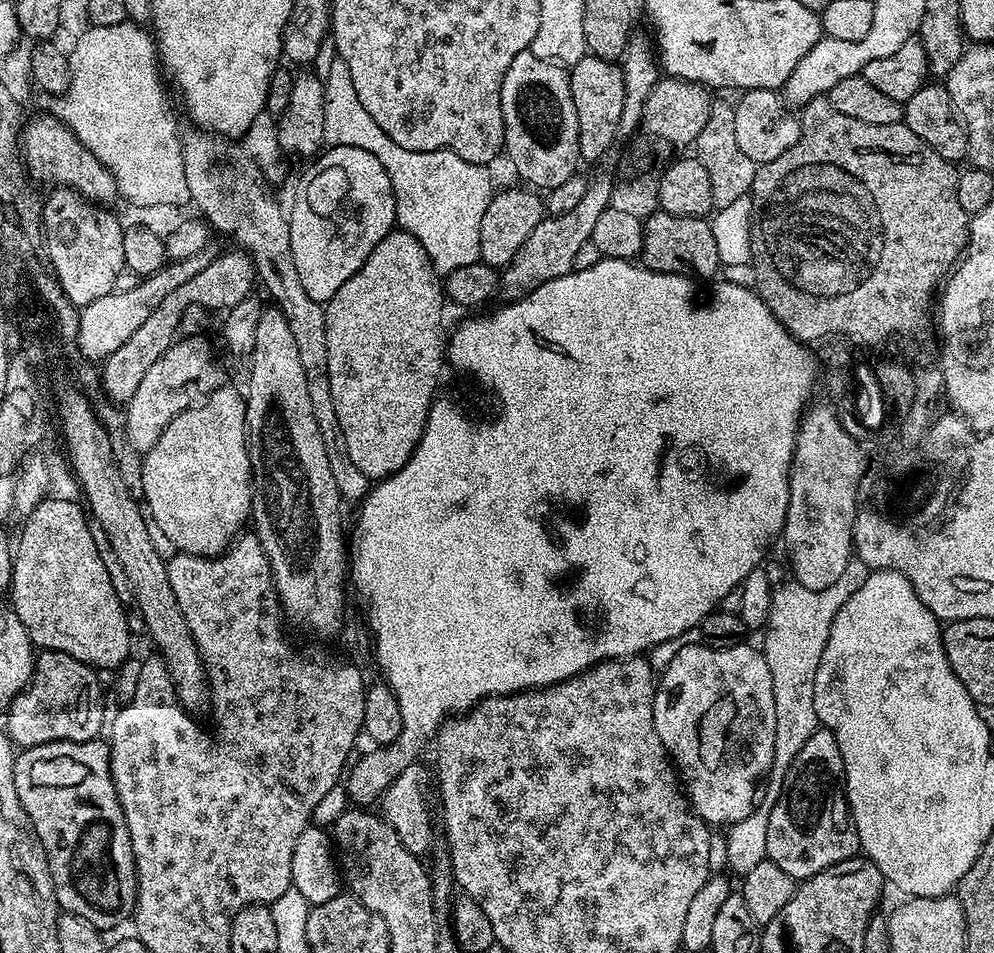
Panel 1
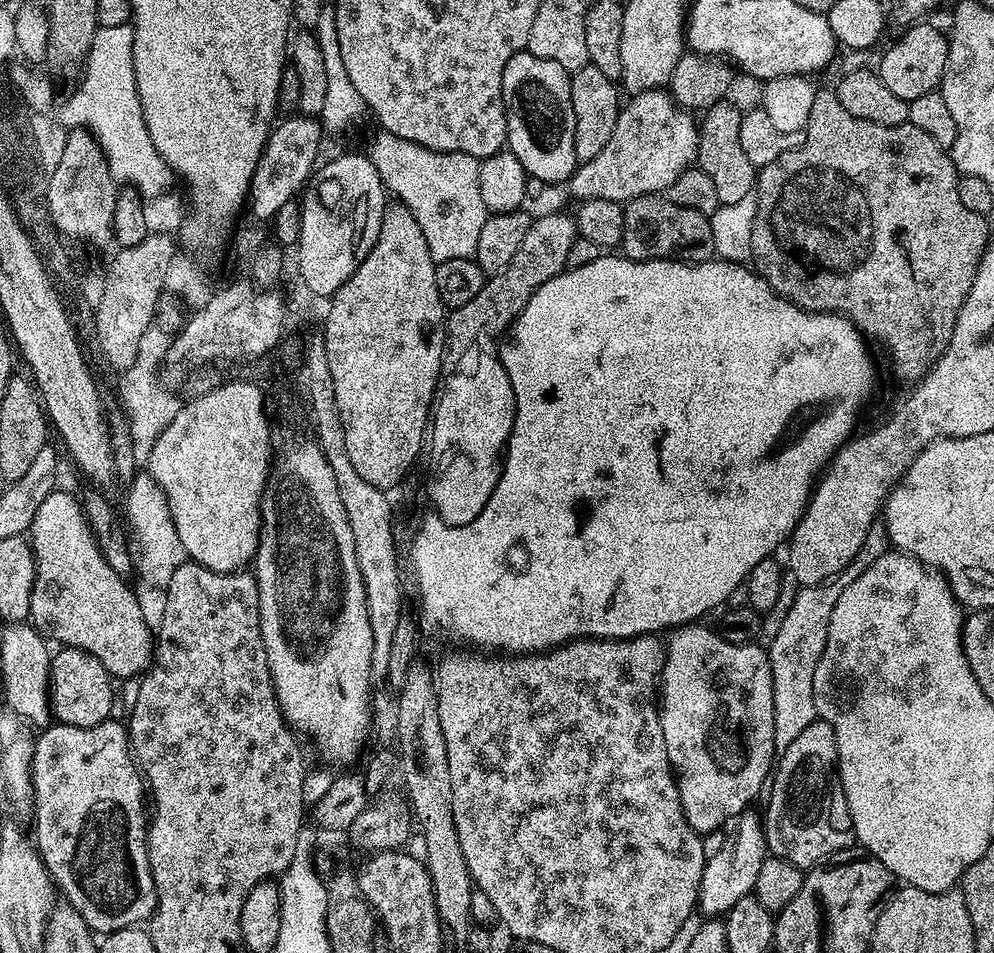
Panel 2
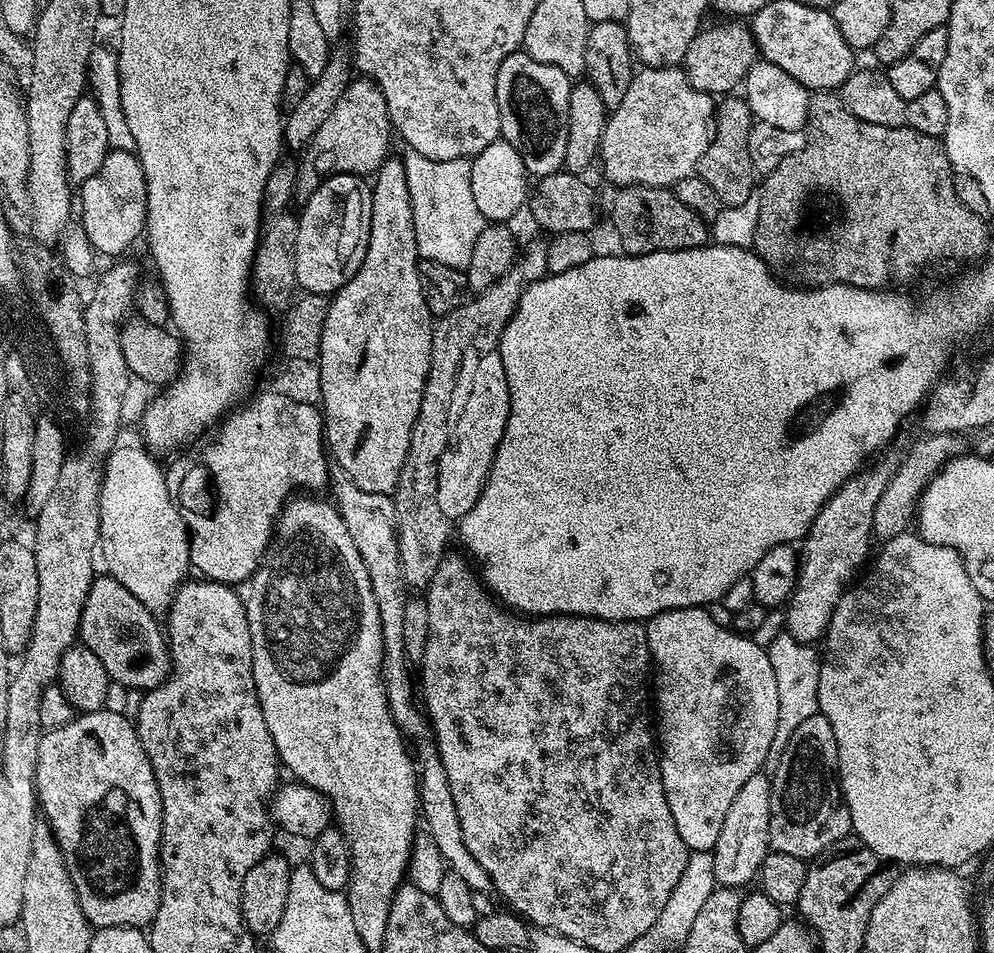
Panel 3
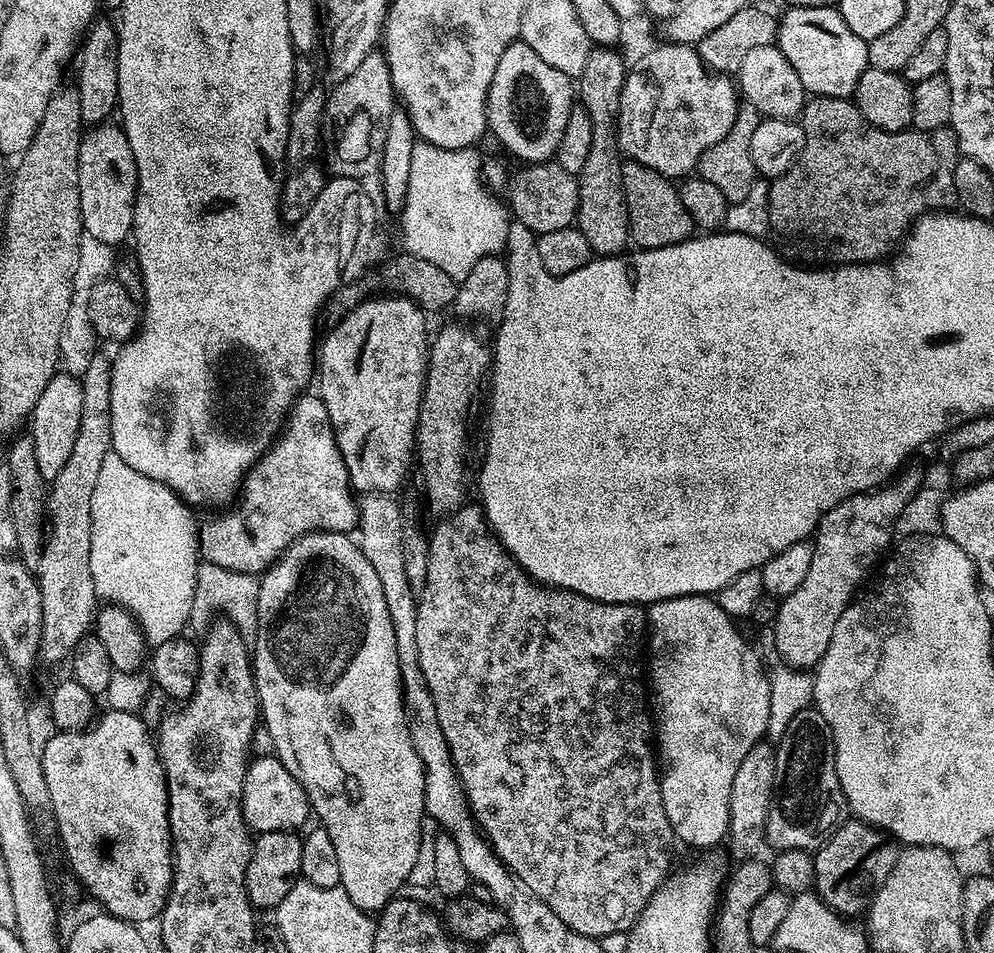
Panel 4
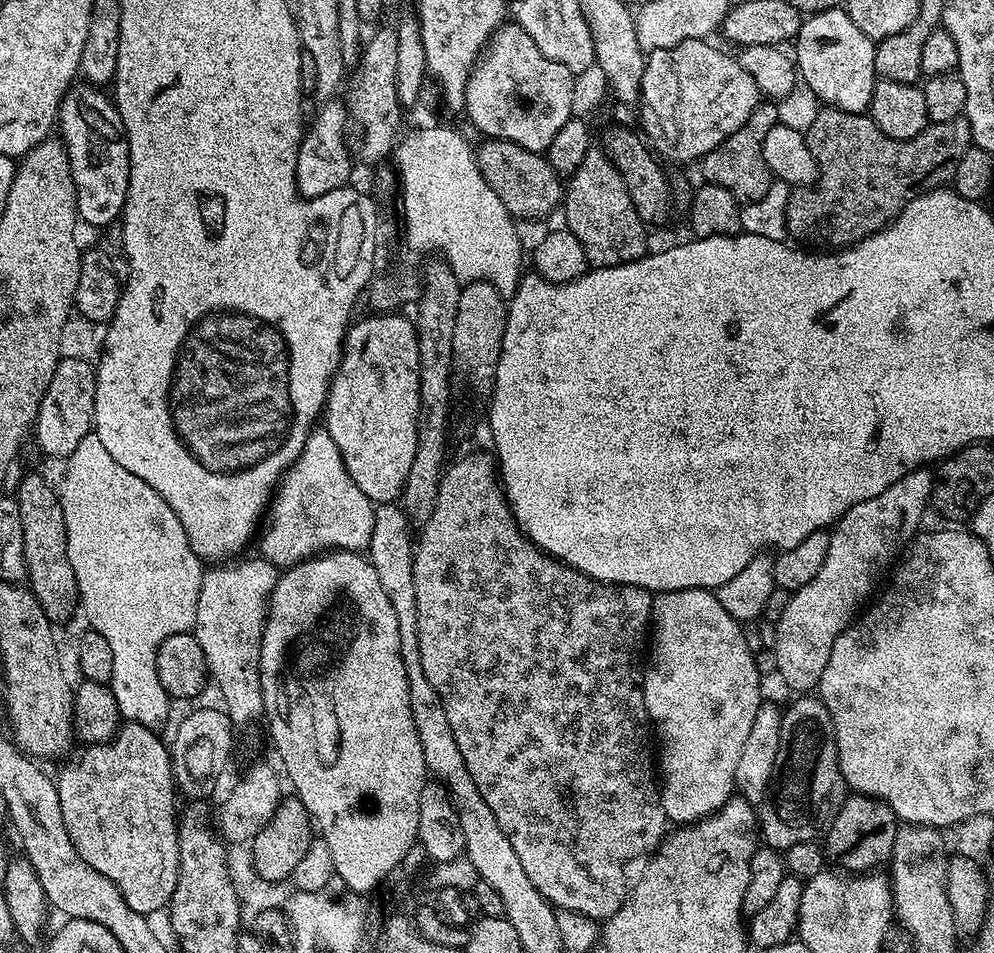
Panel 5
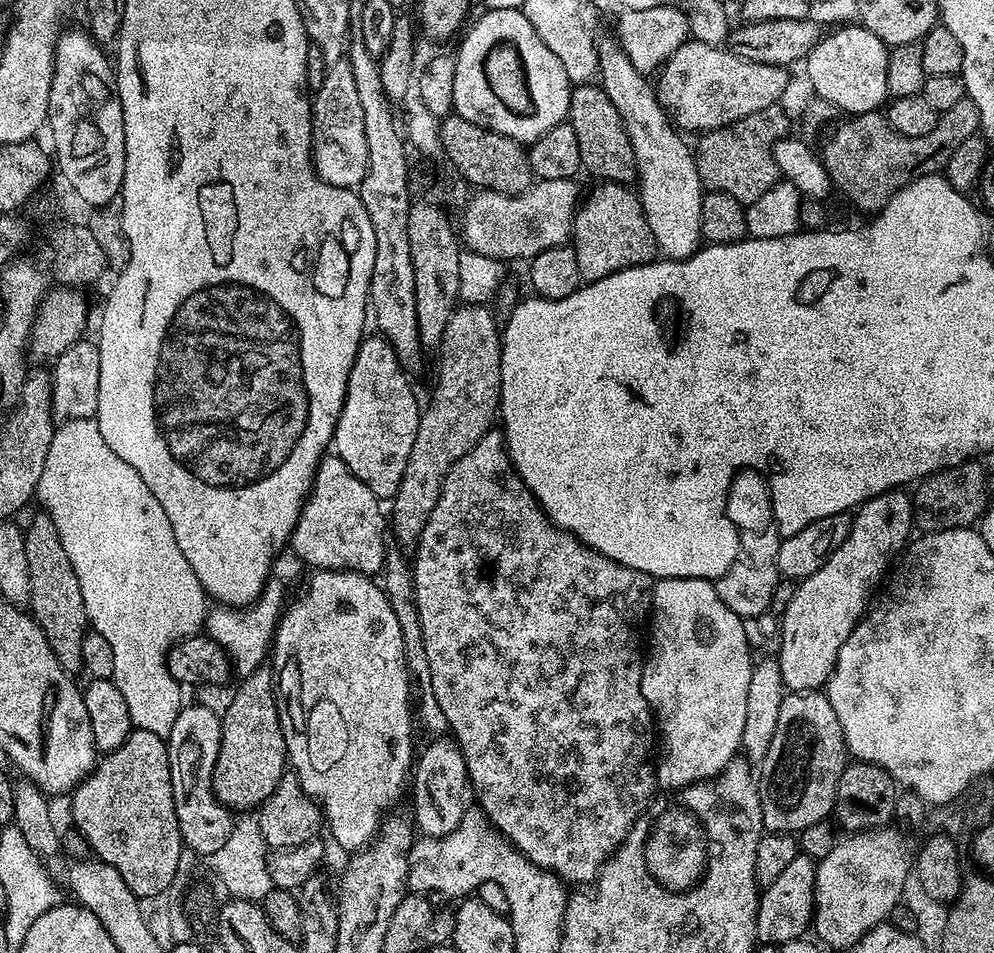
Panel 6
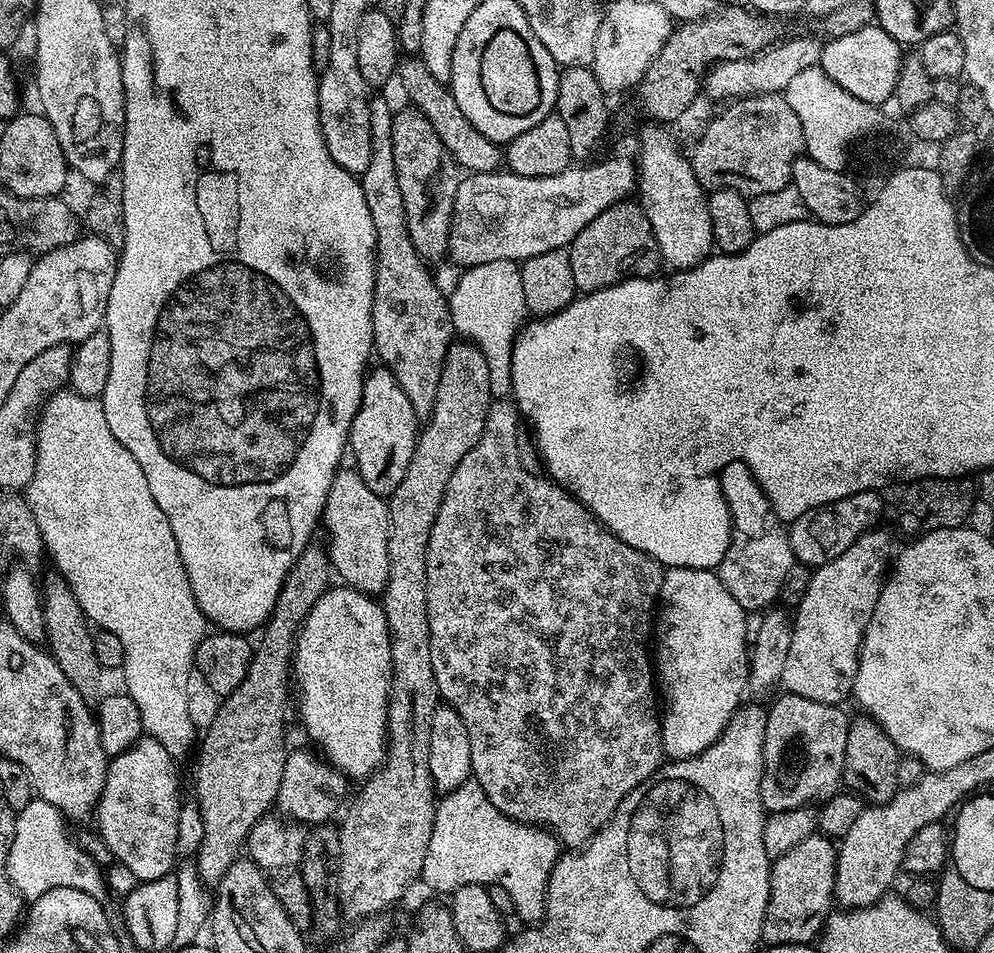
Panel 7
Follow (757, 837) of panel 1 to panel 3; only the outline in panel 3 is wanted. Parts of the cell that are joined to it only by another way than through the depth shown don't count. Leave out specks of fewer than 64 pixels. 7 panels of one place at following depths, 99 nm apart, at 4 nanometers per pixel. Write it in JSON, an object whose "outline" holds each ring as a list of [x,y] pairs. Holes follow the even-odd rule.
{"outline":[[[933,431],[925,440],[920,440],[904,456],[904,461],[896,468],[896,473],[888,476],[886,490],[878,498],[874,506],[874,522],[872,535],[877,541],[883,542],[890,538],[898,538],[898,534],[909,531],[918,511],[920,496],[924,487],[938,475],[941,468],[956,456],[965,455],[969,451],[968,444],[959,431]],[[909,523],[909,524],[908,524]],[[786,630],[767,641],[766,651],[770,658],[770,667],[774,670],[774,678],[778,681],[778,727],[774,729],[771,759],[782,758],[782,750],[786,750],[786,742],[790,742],[790,734],[806,722],[806,718],[817,715],[818,706],[818,678],[820,677],[821,653],[811,644],[804,644],[794,638]]]}

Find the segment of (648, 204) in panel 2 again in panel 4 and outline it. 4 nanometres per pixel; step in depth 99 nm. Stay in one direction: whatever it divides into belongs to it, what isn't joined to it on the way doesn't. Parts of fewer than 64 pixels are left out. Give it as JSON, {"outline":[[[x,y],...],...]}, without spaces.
{"outline":[[[631,159],[621,163],[620,173],[620,186],[624,189],[628,211],[630,240],[637,249],[674,246],[693,235],[692,219],[686,206],[682,206],[679,187],[671,179]]]}

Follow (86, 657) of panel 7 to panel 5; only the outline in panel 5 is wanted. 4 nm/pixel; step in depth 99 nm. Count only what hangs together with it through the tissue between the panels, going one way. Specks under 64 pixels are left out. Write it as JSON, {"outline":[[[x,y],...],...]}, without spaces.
{"outline":[[[32,472],[21,478],[14,495],[18,502],[18,514],[22,514],[22,538],[26,542],[27,587],[38,598],[48,620],[68,620],[72,611],[77,611],[78,593],[74,566],[70,566],[68,557],[66,518],[57,489],[48,485],[46,477]]]}

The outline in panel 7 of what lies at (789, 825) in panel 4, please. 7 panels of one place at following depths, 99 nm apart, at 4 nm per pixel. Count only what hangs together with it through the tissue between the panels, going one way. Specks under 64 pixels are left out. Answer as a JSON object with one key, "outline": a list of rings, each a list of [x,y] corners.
{"outline":[[[780,694],[772,708],[767,709],[764,773],[760,787],[765,813],[816,806],[841,791],[850,723],[850,716],[842,709],[791,694]]]}

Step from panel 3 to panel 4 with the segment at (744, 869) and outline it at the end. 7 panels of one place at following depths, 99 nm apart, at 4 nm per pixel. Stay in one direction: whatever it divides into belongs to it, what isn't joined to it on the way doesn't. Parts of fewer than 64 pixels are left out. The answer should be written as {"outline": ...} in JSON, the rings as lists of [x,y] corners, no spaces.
{"outline":[[[758,742],[742,758],[742,766],[738,766],[738,774],[734,774],[734,786],[730,786],[730,822],[726,845],[737,857],[737,861],[755,857],[760,843],[765,843],[764,831],[768,825],[770,802],[774,790],[774,770],[776,769],[776,749],[771,743]]]}

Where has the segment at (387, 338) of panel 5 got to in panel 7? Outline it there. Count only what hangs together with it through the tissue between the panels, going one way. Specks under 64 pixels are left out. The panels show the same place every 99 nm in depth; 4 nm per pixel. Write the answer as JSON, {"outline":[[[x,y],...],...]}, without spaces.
{"outline":[[[376,366],[364,377],[364,389],[360,399],[360,409],[354,414],[354,422],[348,431],[348,448],[350,456],[353,456],[354,467],[359,472],[362,482],[374,490],[374,494],[388,498],[394,490],[398,490],[398,482],[406,475],[406,466],[410,466],[410,458],[414,458],[414,446],[418,435],[418,417],[414,414],[414,408],[410,406],[410,400],[406,394],[402,394],[402,388],[390,374],[390,370],[383,366]]]}

